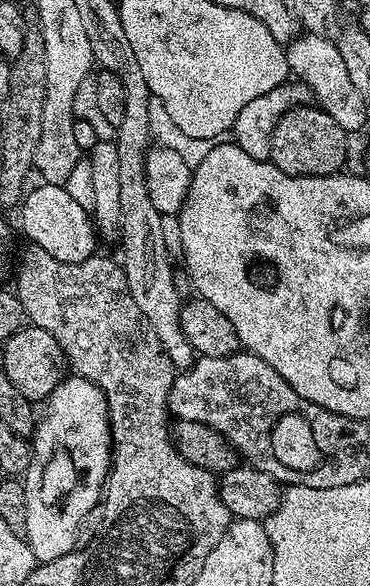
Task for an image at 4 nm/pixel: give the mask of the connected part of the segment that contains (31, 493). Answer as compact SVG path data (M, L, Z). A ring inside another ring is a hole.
M68 375L52 391L52 395L47 397L44 402L46 414L41 414L40 420L35 424L34 436L32 438L32 448L30 451L30 465L27 466L24 474L24 484L26 487L26 498L28 499L28 523L26 524L25 540L30 543L30 550L35 562L55 561L64 555L74 552L78 545L78 528L80 523L86 520L88 511L92 511L94 505L99 504L100 498L104 493L104 486L107 477L110 475L112 464L112 438L110 436L110 413L106 409L106 397L102 394L102 389L96 387L88 379L77 375Z

